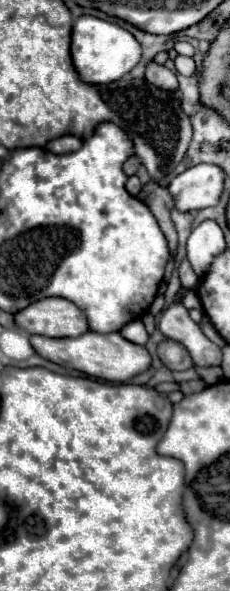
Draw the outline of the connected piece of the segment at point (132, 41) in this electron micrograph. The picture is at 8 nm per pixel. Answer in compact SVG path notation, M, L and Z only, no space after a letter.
M80 16L72 28L72 60L82 80L88 84L110 84L128 74L142 56L142 48L138 40L122 26L96 18L96 16Z

